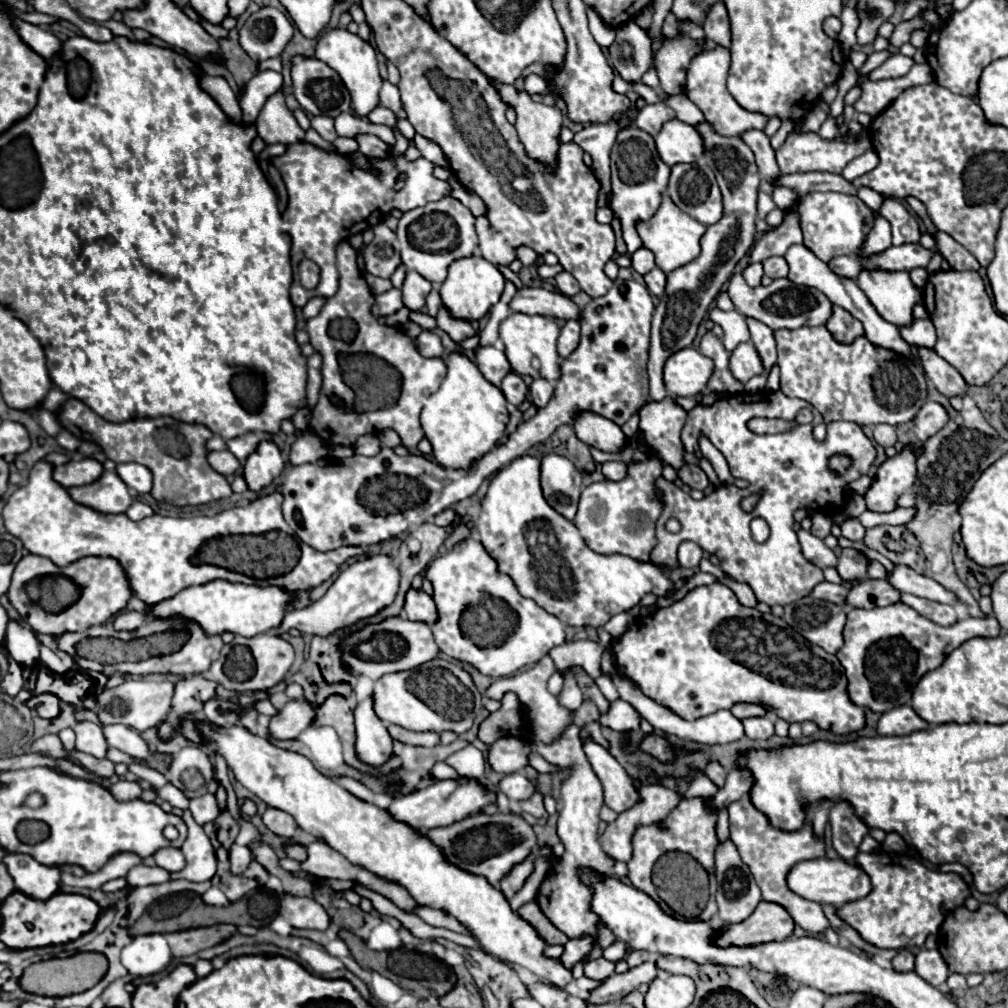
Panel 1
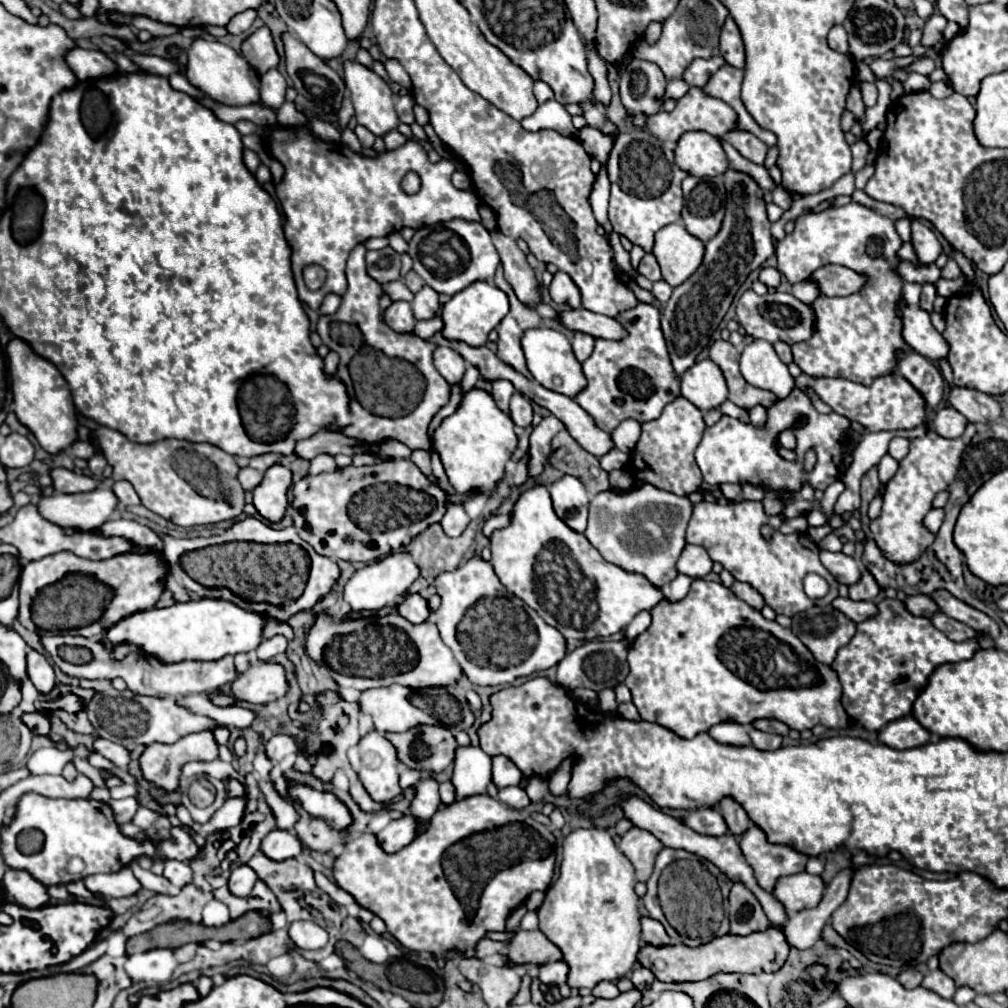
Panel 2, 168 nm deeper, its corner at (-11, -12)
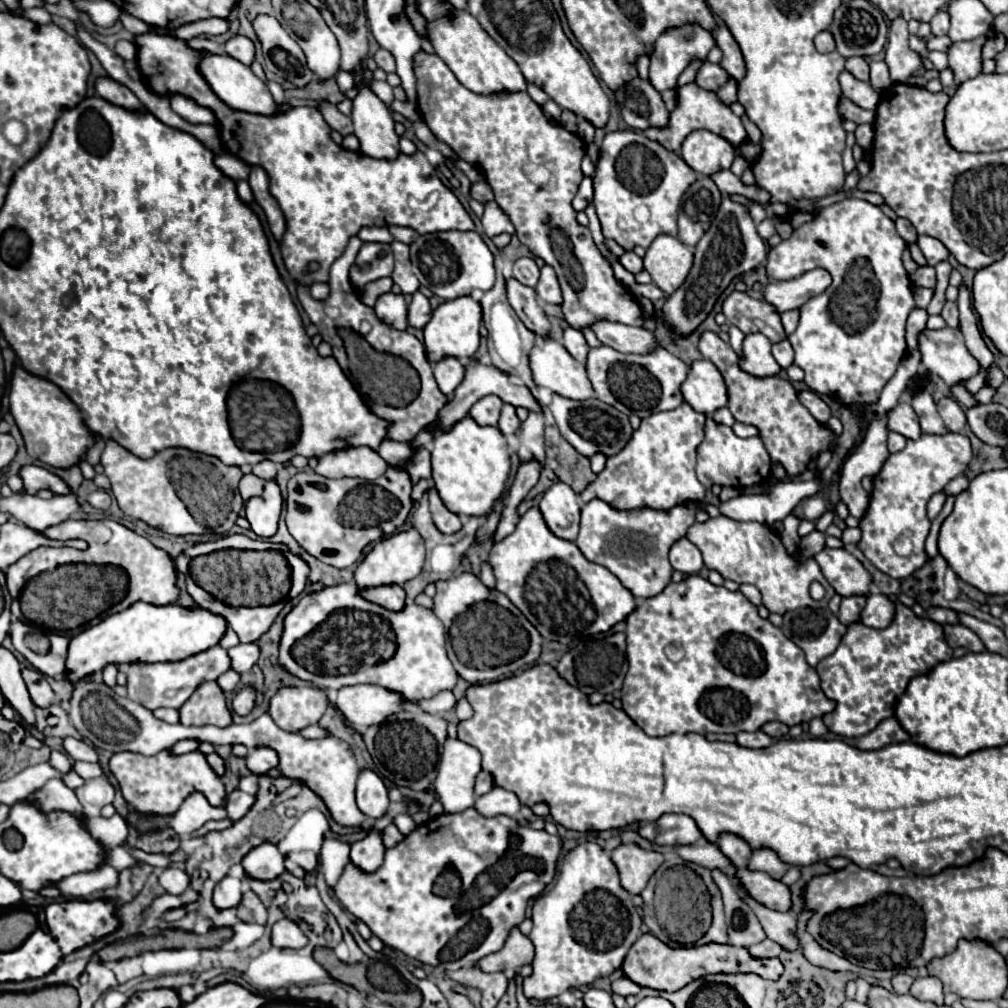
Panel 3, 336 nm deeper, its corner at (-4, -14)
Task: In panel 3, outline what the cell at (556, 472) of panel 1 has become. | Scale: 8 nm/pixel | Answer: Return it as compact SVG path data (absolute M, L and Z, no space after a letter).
M556 482L554 486L550 486L544 492L538 508L548 528L556 536L564 540L576 538L580 522L580 506L578 506L578 494L568 484Z

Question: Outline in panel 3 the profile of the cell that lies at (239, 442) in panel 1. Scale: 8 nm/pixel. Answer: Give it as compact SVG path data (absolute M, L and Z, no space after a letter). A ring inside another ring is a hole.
M264 460L264 462L256 464L256 466L252 466L252 472L254 472L256 476L260 476L260 478L270 480L270 478L276 476L276 468L274 468L274 466L276 466L276 464L272 464L270 460ZM268 476L270 476L270 478L268 478Z

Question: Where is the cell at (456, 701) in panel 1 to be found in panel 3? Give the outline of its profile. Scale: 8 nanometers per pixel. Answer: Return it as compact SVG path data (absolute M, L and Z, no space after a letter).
M346 686L338 690L336 706L356 728L368 728L402 710L404 698L382 686Z

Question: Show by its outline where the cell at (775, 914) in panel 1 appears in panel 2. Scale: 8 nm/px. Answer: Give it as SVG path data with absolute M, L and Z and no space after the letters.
M769 928L767 932L755 932L751 936L721 936L699 948L689 948L685 944L667 944L667 946L651 946L645 944L639 950L639 964L655 974L661 982L699 982L719 972L777 972L785 964L789 954L789 944L783 940L781 928Z

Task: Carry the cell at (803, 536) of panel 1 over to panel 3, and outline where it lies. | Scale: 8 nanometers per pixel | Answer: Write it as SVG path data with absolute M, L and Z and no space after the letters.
M824 548L814 556L814 560L820 564L822 574L840 596L870 592L870 574L848 550Z

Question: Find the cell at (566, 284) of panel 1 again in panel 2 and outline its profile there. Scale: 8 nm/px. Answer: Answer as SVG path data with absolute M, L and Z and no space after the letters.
M561 270L553 274L553 282L549 284L549 294L555 304L565 304L569 308L579 308L579 288L575 288L575 282Z

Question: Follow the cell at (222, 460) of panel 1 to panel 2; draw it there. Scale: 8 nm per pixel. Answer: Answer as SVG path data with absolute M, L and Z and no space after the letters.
M241 468L241 472L239 472L239 482L245 490L253 490L255 486L261 484L261 480L263 480L263 474L253 468Z

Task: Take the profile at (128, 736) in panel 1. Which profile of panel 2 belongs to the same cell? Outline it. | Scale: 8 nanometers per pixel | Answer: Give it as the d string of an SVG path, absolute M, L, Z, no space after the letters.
M97 736L93 740L93 752L97 752L103 758L111 760L119 768L127 768L127 764L129 764L129 752L121 744L115 744L111 740L103 740L103 738Z

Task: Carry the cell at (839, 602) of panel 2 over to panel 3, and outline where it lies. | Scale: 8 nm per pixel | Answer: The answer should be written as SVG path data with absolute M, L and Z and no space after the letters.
M870 594L864 610L860 612L860 622L870 628L884 628L894 616L894 604L884 594Z

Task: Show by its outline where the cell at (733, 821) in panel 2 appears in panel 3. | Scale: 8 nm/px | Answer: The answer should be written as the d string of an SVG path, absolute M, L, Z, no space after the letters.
M724 832L724 834L718 836L718 846L732 860L734 866L744 868L748 864L752 848L748 846L748 842L744 838L740 838L736 834L730 834L730 832Z

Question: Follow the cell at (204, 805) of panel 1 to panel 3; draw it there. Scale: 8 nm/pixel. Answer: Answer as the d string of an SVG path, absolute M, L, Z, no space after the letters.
M234 790L234 792L230 792L226 796L224 808L228 812L228 818L232 822L236 822L236 820L240 820L252 808L252 804L254 804L254 796L250 796L246 792L240 792L240 790Z

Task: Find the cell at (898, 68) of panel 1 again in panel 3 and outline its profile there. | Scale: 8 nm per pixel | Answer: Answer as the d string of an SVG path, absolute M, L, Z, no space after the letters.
M860 56L848 58L848 60L846 60L846 70L848 70L854 78L858 78L858 80L862 80L862 82L868 82L868 78L870 78L868 62L866 62L864 58L860 58Z

